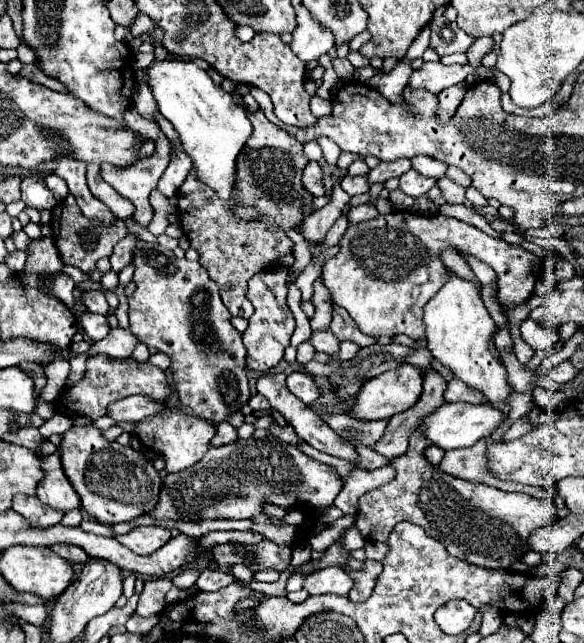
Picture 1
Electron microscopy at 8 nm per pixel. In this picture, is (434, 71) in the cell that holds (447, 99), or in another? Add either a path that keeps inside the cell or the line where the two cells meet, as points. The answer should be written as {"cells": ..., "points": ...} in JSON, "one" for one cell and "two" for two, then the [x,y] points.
{"cells":"two","points":[[437,95],[440,94],[442,90],[447,90],[448,88],[450,88],[450,86],[455,86],[456,84],[461,84],[462,82],[466,81]]}

